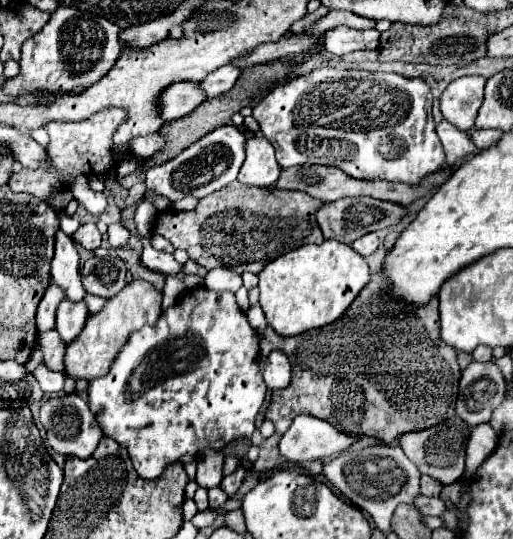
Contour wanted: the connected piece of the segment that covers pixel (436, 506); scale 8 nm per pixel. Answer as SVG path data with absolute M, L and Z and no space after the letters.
M418 496L418 500L414 502L414 506L418 506L418 510L426 516L442 516L446 512L446 504L440 498L426 498L426 496Z

